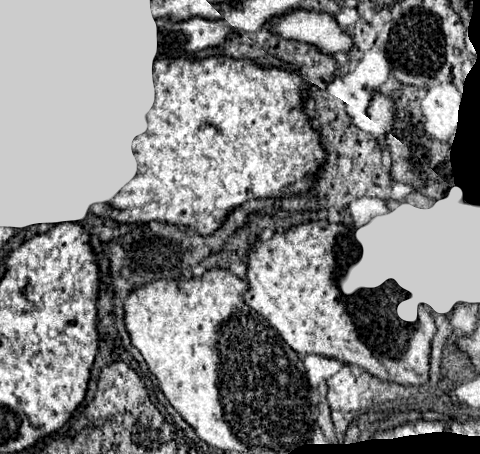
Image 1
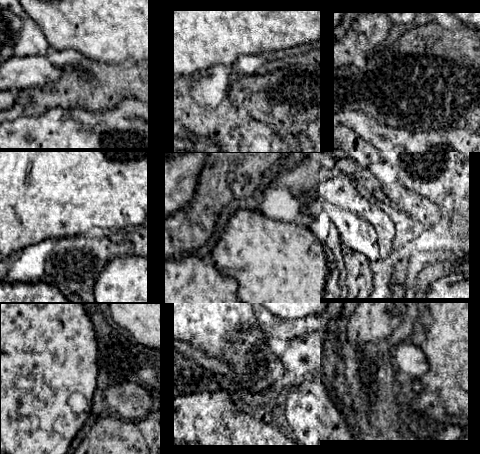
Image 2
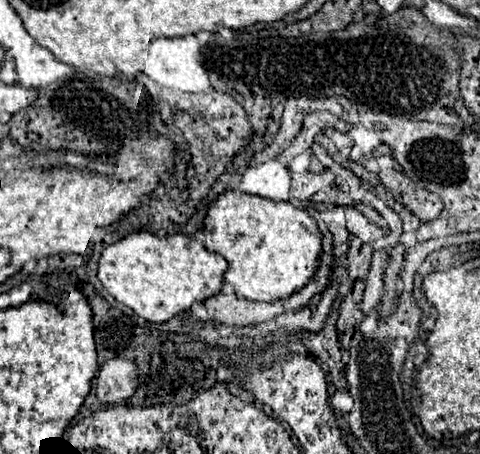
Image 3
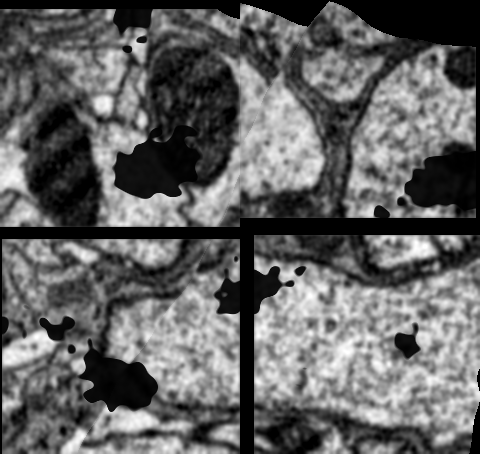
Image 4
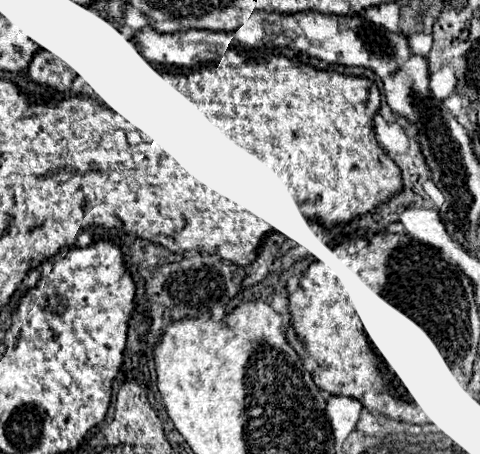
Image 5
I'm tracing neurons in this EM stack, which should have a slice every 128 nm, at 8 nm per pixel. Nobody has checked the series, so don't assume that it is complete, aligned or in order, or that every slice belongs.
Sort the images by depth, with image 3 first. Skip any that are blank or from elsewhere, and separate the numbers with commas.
3, 2, 4, 1, 5

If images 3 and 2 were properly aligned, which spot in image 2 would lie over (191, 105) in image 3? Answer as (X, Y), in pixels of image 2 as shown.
(202, 132)

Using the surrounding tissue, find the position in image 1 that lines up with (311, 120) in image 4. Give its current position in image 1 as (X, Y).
(135, 345)

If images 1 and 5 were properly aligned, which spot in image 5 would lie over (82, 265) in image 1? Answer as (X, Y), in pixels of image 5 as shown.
(101, 288)

